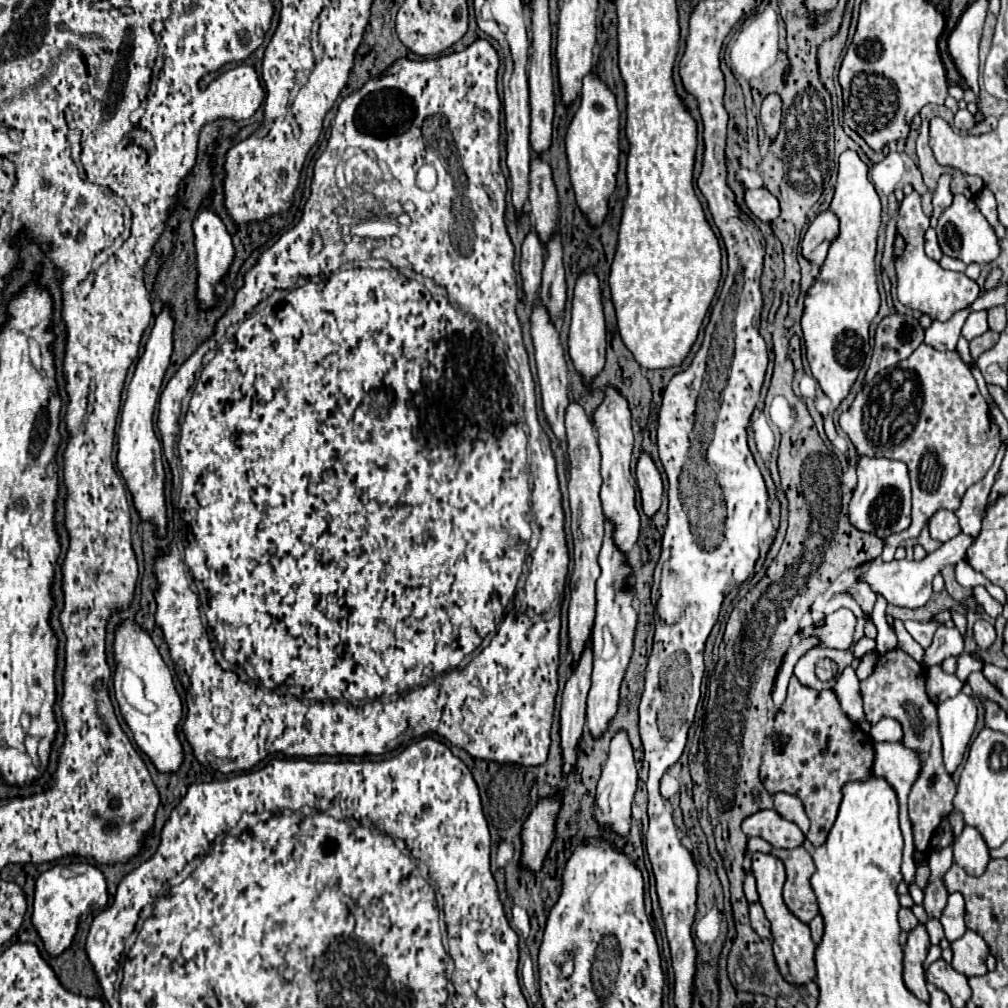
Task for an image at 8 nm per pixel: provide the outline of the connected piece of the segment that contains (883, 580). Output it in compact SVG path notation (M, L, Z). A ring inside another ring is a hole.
M958 534L952 540L944 542L938 550L926 554L924 560L916 562L916 560L890 560L884 562L880 558L868 562L868 570L862 572L858 576L860 582L866 582L872 592L882 594L886 598L886 602L896 604L896 606L906 606L906 608L916 608L916 606L924 606L932 594L932 580L936 574L940 574L944 570L944 566L954 566L956 562L964 560L966 556L966 548L972 544L972 536L970 534Z

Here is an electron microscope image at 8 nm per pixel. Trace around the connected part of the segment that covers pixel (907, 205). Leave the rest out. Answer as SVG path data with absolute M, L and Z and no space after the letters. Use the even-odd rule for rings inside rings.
M912 192L902 200L898 212L898 234L894 240L894 262L898 274L898 300L904 306L928 314L932 320L946 321L954 312L966 308L978 298L978 284L962 272L940 268L938 262L924 254L924 232L930 228L928 216L920 208L920 194Z

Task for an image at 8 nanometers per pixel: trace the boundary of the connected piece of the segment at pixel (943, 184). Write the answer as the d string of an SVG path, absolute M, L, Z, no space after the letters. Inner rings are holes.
M944 174L940 180L938 180L938 186L934 190L934 198L932 198L932 204L936 208L942 208L946 210L950 204L952 204L952 192L950 192L950 176Z

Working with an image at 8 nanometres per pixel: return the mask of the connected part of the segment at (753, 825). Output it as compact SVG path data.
M758 810L756 814L746 816L742 830L746 836L764 838L774 848L796 848L804 840L802 830L794 822L778 816L774 810Z

